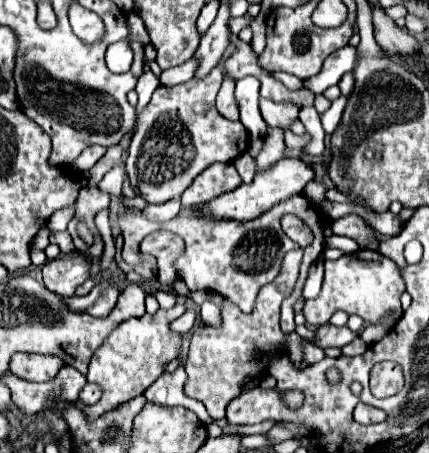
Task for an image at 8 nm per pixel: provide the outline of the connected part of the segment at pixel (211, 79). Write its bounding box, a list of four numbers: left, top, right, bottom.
[126,66,248,204]

